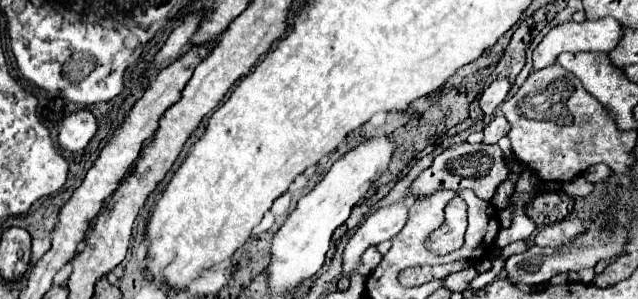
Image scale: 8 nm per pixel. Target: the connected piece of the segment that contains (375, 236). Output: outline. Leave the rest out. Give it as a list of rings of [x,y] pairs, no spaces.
[[[404,201],[380,207],[370,217],[366,217],[346,245],[342,275],[350,275],[358,267],[360,255],[368,247],[378,245],[380,241],[388,241],[396,233],[400,233],[406,221],[408,221],[408,209]]]

